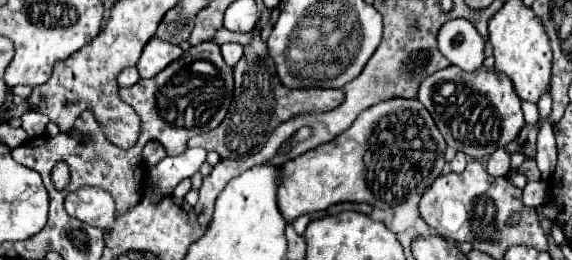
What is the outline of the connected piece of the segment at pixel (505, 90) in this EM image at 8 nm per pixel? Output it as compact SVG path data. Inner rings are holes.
M449 65L421 81L417 99L433 115L447 145L473 159L495 153L499 147L513 141L523 127L521 99L511 81L495 69L479 67L475 71L463 71L455 65Z

